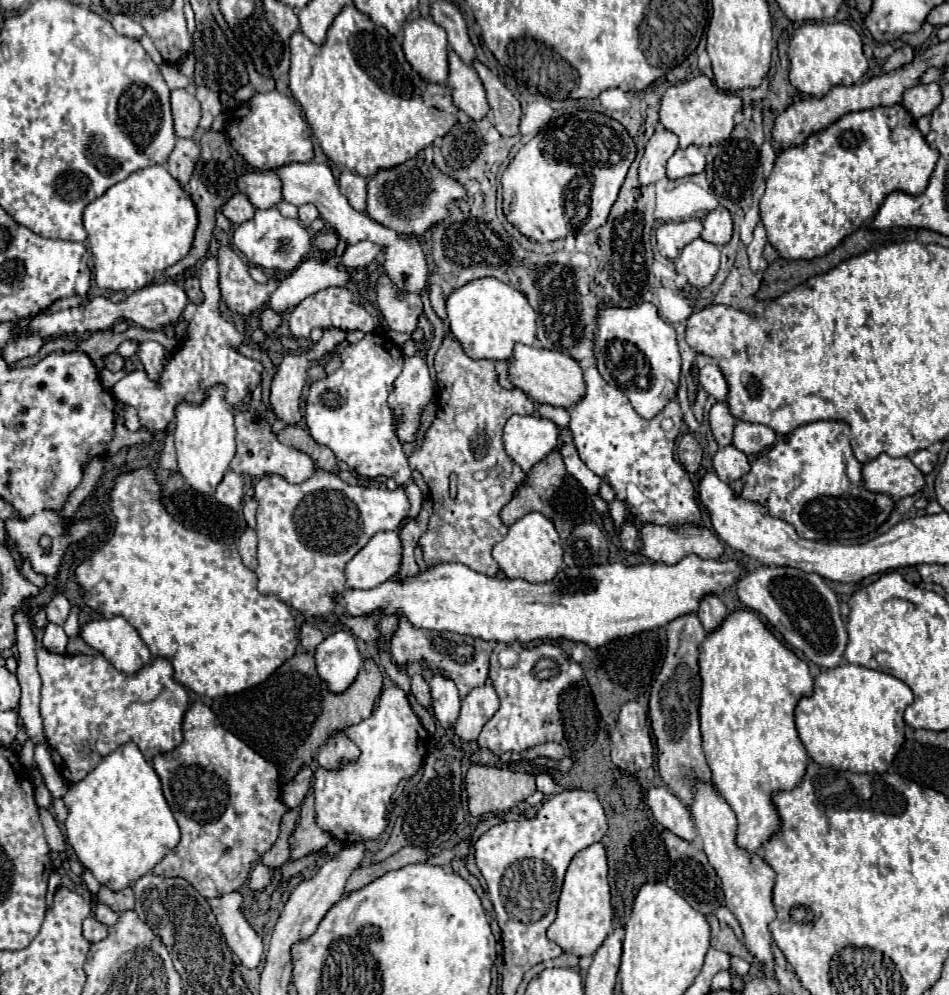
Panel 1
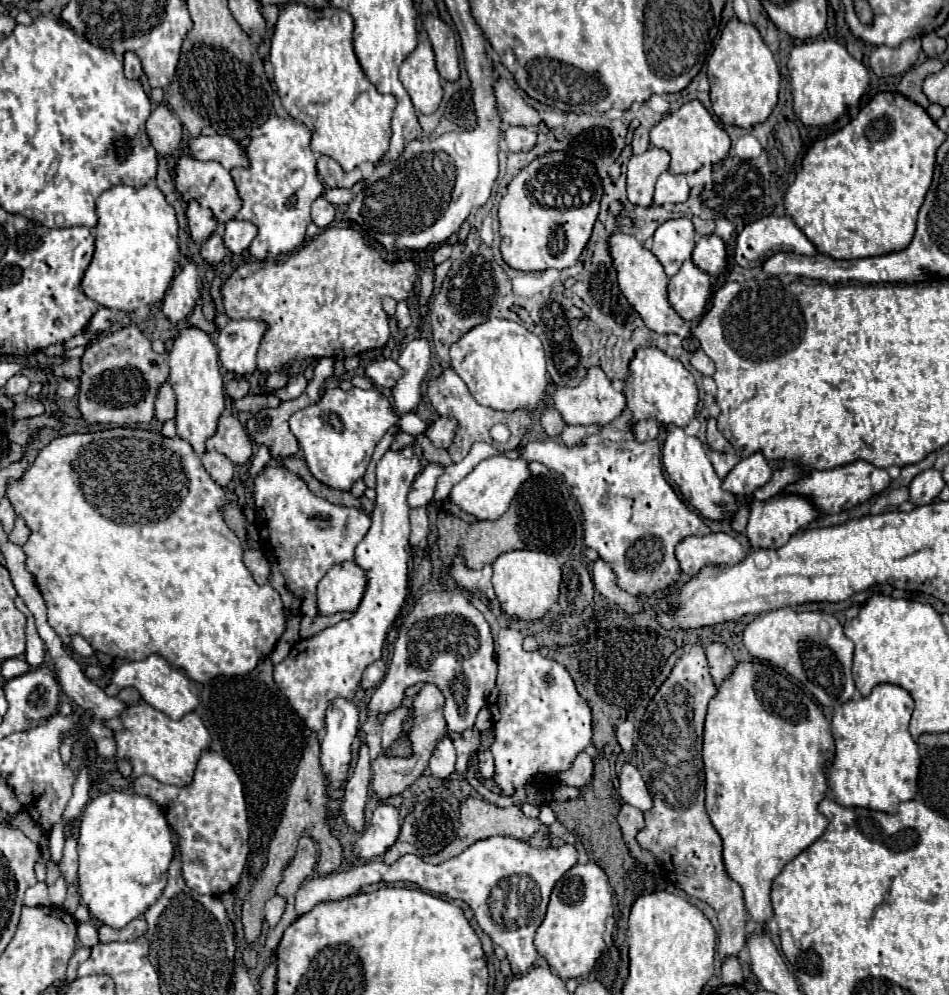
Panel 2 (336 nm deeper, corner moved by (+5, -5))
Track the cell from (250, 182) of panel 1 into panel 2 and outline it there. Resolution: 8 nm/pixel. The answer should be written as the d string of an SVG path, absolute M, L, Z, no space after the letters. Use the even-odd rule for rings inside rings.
M180 157L174 167L174 179L176 179L176 189L182 195L184 201L198 201L202 207L208 207L214 211L218 223L228 223L234 219L234 213L242 207L242 199L238 197L238 191L234 189L234 181L230 173L214 163L214 161L198 161L194 157Z

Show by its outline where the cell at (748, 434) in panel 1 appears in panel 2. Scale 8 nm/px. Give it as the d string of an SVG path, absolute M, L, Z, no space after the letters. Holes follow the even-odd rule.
M712 451L712 453L710 453L710 461L712 461L712 465L714 465L718 477L724 479L724 477L734 469L734 465L740 461L740 457L738 457L738 455L732 455L732 453Z

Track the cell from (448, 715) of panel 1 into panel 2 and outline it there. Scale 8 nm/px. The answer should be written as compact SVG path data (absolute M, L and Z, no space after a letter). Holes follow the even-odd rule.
M444 737L438 743L438 749L434 749L432 759L430 759L430 775L436 779L448 779L454 773L454 763L456 763L456 751L454 745L448 737Z

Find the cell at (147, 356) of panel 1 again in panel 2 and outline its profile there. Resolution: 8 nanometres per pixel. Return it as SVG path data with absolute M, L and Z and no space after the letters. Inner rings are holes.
M170 383L162 385L162 389L160 389L160 393L158 393L156 417L158 417L162 423L176 417L176 395L174 395Z

